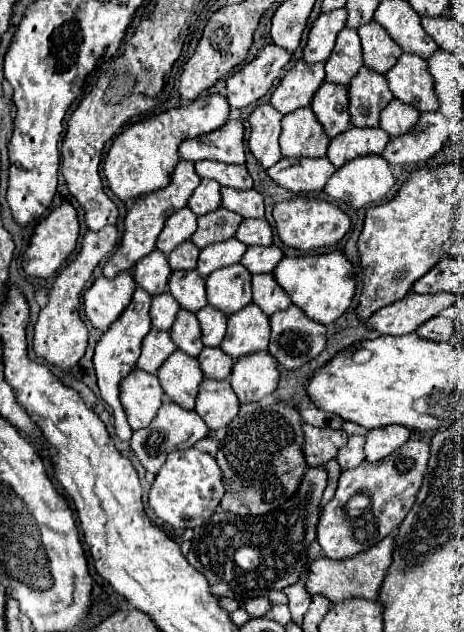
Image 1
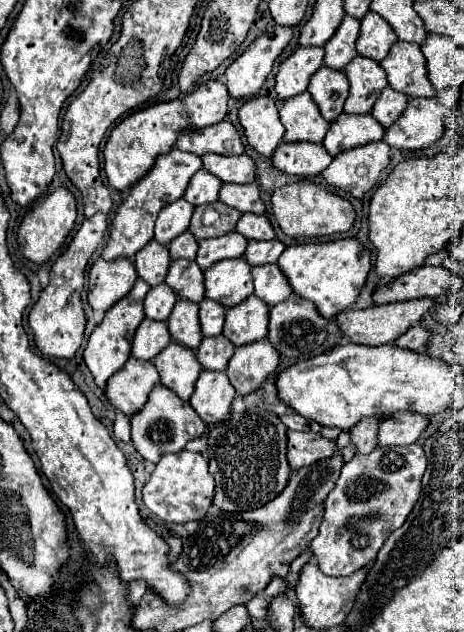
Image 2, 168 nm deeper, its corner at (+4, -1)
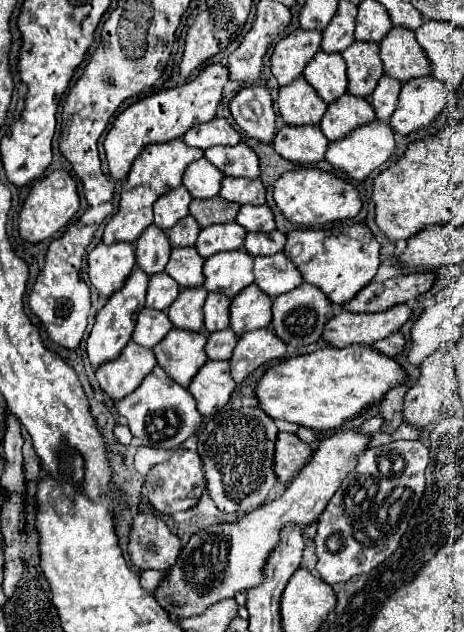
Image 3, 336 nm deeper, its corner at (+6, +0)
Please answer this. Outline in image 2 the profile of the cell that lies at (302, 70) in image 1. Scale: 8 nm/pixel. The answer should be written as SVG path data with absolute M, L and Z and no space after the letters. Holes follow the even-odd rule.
M297 47L295 53L279 65L275 77L275 91L281 103L307 91L313 73L323 63L323 55L325 53L321 47Z

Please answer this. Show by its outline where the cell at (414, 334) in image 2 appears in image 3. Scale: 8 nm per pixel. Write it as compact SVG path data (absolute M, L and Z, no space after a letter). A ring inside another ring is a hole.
M395 332L395 334L391 334L391 336L387 336L387 338L371 344L371 348L375 348L377 352L381 352L385 356L399 354L403 350L403 346L405 346L405 338L403 338L401 332Z

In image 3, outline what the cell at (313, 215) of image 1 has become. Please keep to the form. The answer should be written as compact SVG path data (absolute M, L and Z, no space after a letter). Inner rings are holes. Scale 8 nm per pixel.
M297 168L285 172L275 182L275 204L283 212L283 216L301 226L319 226L333 220L347 220L359 214L361 198L353 184L347 180L321 170L321 168Z

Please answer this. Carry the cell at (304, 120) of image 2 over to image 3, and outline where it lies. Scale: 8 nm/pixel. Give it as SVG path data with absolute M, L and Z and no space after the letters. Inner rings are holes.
M303 76L279 88L277 104L283 122L291 126L319 124L327 110L327 104L317 96L313 86Z

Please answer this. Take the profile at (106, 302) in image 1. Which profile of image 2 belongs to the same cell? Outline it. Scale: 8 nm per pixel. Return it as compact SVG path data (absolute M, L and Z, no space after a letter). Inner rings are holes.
M97 259L89 271L89 295L87 301L93 311L107 311L123 299L137 281L137 273L131 259L103 261Z

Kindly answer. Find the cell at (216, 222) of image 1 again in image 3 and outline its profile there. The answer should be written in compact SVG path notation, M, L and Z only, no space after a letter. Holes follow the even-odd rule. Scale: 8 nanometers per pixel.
M213 196L213 198L207 198L207 200L191 200L189 212L199 222L199 226L205 228L205 226L211 226L211 224L233 222L237 218L239 204L227 202L221 196Z

